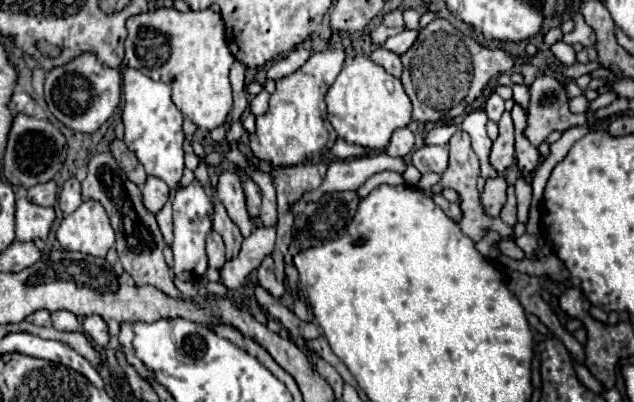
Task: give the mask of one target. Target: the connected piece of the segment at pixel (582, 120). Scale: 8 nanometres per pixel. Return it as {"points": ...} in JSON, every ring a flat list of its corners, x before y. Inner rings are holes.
{"points":[[540,76,530,86,530,110,526,120,526,136,536,148,554,130,566,132,572,126,586,124,586,116,576,116,568,110,564,86,550,76]]}

